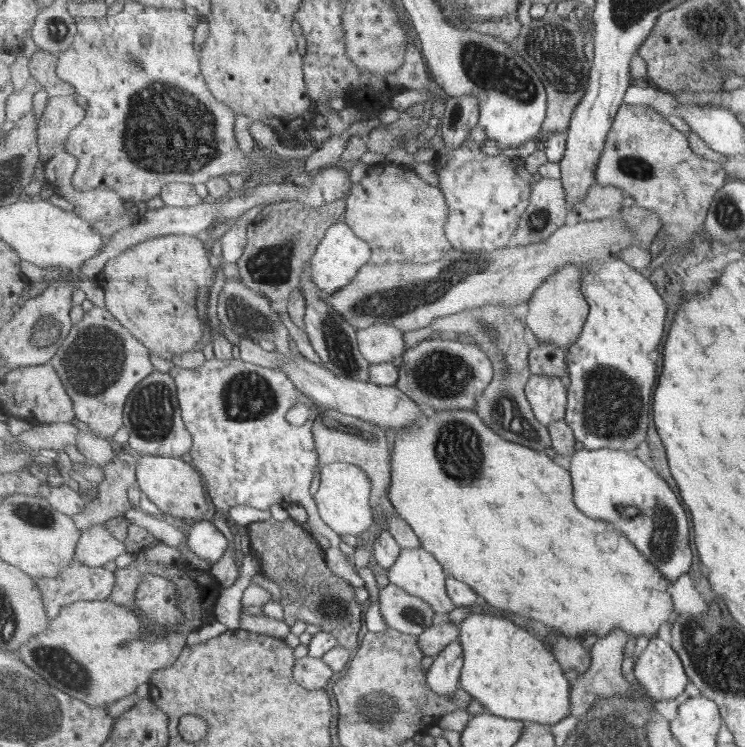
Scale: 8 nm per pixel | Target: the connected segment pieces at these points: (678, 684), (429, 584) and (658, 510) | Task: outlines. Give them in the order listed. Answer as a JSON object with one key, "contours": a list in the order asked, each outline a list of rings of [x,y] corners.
{"contours":[[[[658,636],[652,637],[638,656],[633,676],[662,703],[681,696],[690,681],[678,651]]],[[[415,548],[413,550],[402,549],[399,558],[388,569],[386,576],[391,583],[403,587],[409,594],[413,594],[415,597],[429,603],[434,610],[437,622],[445,620],[444,617],[447,617],[457,607],[448,594],[446,585],[448,576],[446,570],[438,558],[435,558],[435,555],[425,550],[425,548]]],[[[603,447],[599,450],[585,448],[575,451],[571,456],[570,476],[574,484],[574,502],[587,516],[593,519],[606,520],[612,523],[621,534],[625,534],[665,574],[671,581],[677,580],[689,572],[693,564],[693,548],[691,548],[691,526],[689,516],[675,492],[667,486],[667,482],[657,476],[635,453],[622,448]]]]}

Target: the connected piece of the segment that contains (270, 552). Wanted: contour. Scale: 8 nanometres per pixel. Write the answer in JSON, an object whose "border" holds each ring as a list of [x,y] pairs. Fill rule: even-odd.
{"border":[[[293,518],[285,521],[269,520],[246,524],[247,536],[251,538],[251,552],[261,559],[261,574],[275,579],[282,597],[280,604],[284,610],[284,621],[287,624],[303,621],[313,624],[325,632],[333,633],[339,644],[354,650],[359,646],[359,632],[363,630],[367,618],[366,611],[370,600],[363,603],[355,601],[355,588],[336,576],[323,556],[323,549],[315,542]]]}

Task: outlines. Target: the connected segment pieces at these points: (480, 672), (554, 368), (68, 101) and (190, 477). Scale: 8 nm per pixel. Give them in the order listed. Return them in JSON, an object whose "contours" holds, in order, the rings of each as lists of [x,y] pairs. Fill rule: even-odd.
{"contours":[[[[476,611],[460,625],[459,641],[463,646],[465,663],[461,669],[460,686],[485,707],[488,712],[497,716],[515,719],[532,720],[546,726],[557,724],[563,718],[571,715],[572,685],[565,678],[562,663],[559,662],[550,646],[545,646],[540,635],[527,628],[519,628],[511,620],[485,615]]],[[[533,343],[533,349],[530,353],[530,368],[535,374],[539,375],[549,375],[555,377],[561,377],[563,382],[567,382],[567,358],[566,349],[561,350],[561,348],[553,343]]],[[[75,93],[67,96],[49,95],[38,124],[38,136],[41,136],[44,144],[49,142],[53,146],[39,146],[41,152],[53,154],[66,150],[70,132],[80,126],[87,115],[86,109],[79,106],[75,97]]],[[[144,455],[139,456],[136,469],[136,483],[147,498],[163,513],[185,521],[204,520],[209,508],[207,496],[203,492],[205,482],[194,466],[183,462],[181,458]]]]}

